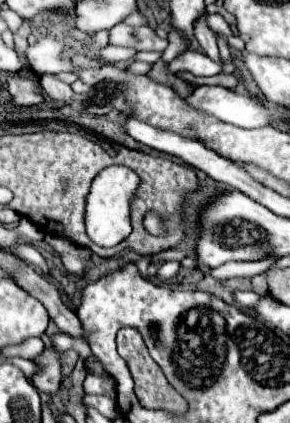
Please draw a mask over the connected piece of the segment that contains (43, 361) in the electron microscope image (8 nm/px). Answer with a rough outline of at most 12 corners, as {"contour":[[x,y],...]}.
{"contour":[[44,351],[34,359],[34,387],[54,395],[62,379],[60,357]]}

